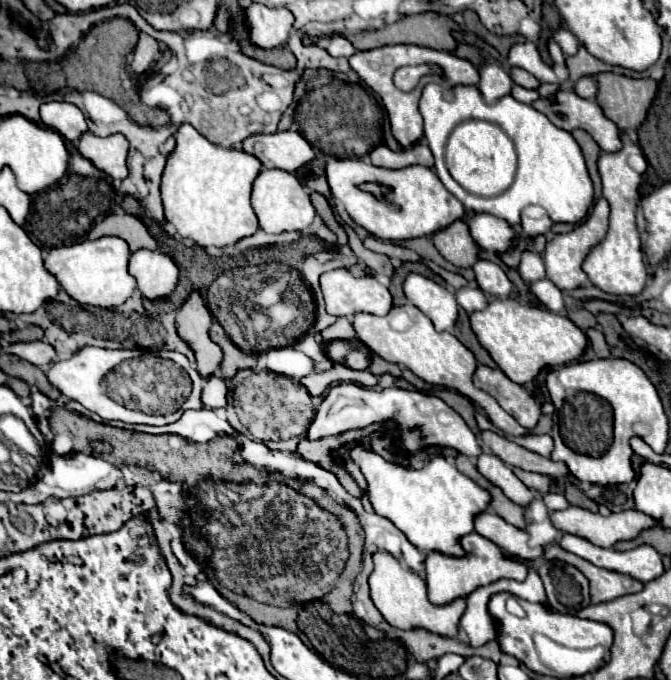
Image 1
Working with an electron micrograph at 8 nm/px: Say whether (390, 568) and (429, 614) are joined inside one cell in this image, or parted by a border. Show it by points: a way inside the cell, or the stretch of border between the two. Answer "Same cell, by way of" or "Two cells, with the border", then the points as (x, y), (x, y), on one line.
Same cell, by way of (410, 596)

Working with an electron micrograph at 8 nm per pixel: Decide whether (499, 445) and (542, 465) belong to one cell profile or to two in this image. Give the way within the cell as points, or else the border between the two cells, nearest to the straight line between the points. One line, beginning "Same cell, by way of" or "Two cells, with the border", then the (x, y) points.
Same cell, by way of (519, 456)

